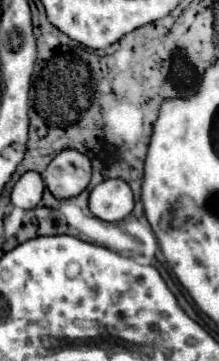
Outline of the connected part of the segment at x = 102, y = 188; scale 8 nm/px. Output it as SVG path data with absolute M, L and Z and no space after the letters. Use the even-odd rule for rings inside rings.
M107 179L93 187L89 195L89 209L101 221L121 221L133 209L133 193L123 179Z

